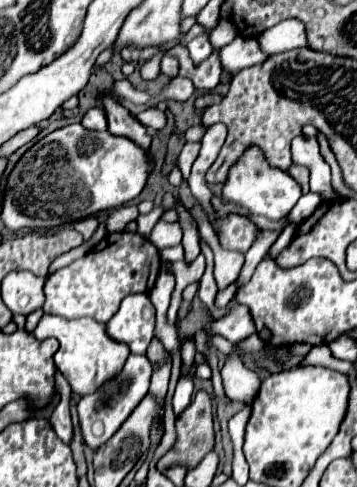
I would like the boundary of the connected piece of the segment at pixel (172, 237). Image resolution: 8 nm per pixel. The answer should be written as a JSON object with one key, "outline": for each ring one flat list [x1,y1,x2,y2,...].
{"outline":[[158,220,150,238,148,238,158,250,168,248,168,246,176,246,182,242,182,230,180,224,170,224,164,220]]}

